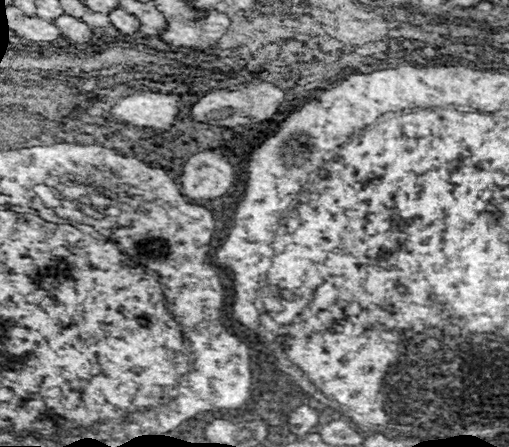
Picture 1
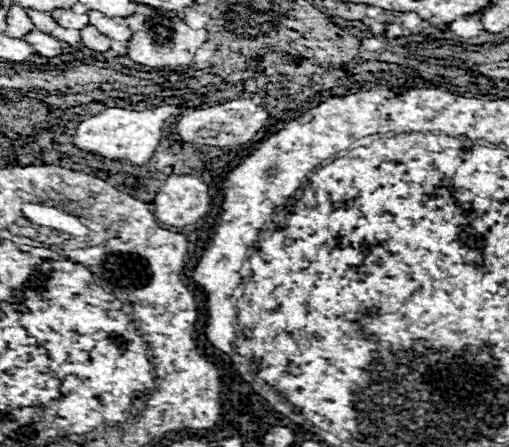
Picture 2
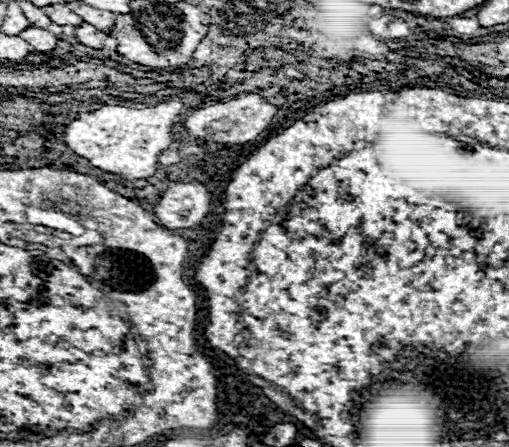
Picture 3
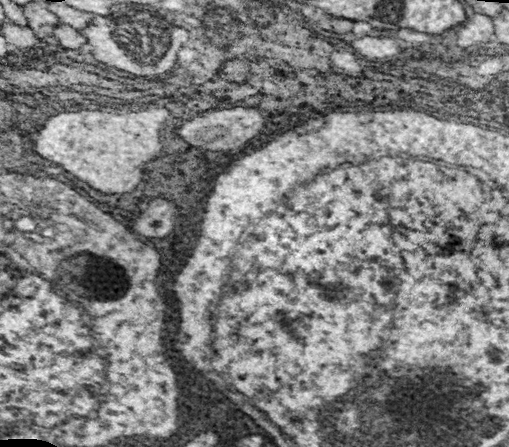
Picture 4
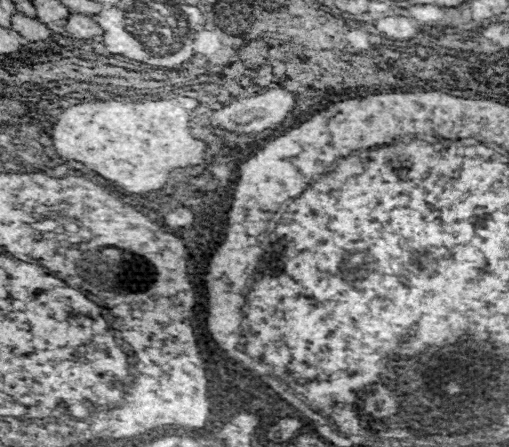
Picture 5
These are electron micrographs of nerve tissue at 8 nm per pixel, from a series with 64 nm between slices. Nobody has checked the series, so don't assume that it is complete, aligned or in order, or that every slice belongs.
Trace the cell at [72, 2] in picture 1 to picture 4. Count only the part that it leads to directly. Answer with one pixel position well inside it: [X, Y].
[15, 13]

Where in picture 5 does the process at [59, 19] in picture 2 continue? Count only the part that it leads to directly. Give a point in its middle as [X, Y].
[49, 11]

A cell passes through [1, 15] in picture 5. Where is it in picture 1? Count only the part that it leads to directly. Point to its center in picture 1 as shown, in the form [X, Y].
[48, 6]

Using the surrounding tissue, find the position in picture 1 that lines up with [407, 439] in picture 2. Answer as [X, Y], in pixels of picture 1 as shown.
[435, 416]

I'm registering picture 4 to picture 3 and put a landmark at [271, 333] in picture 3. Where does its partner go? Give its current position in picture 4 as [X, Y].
[240, 346]

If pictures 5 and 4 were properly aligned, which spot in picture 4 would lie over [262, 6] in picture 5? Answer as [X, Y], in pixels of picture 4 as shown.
[246, 19]

